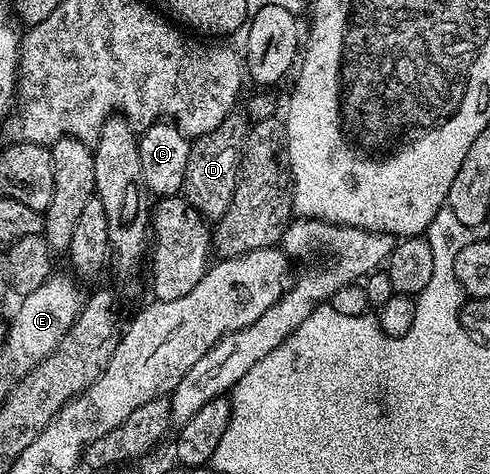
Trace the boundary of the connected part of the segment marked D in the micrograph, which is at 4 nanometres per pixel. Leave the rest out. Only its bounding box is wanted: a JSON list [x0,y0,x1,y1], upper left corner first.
[181,110,251,222]

